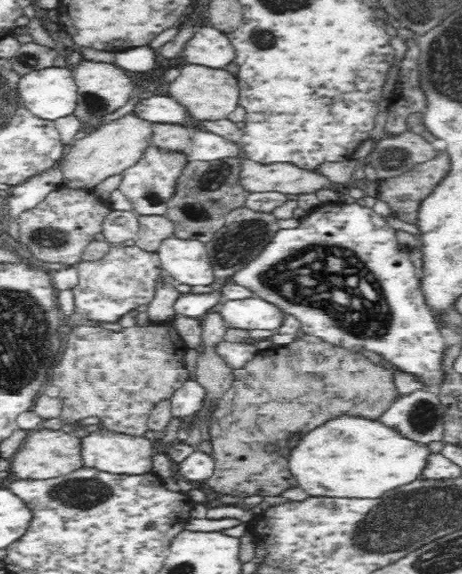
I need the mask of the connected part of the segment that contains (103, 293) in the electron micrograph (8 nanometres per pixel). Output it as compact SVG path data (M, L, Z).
M111 246L109 252L97 262L79 262L78 283L73 288L76 313L66 318L71 326L82 323L116 322L124 314L153 298L157 278L162 273L157 253L145 252L137 246Z

